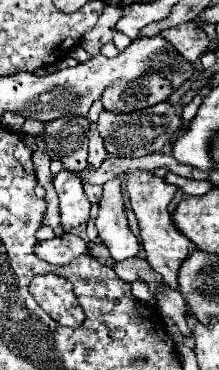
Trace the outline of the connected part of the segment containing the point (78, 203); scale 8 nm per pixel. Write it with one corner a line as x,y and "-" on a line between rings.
62,169
54,177
54,189
60,199
60,219
62,219
62,229
66,233
90,219
92,205
86,199
82,191
82,179
76,173

